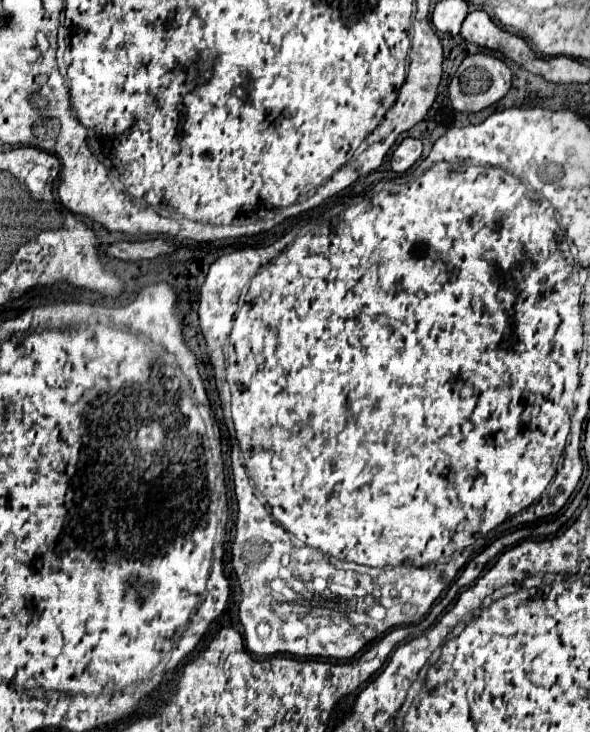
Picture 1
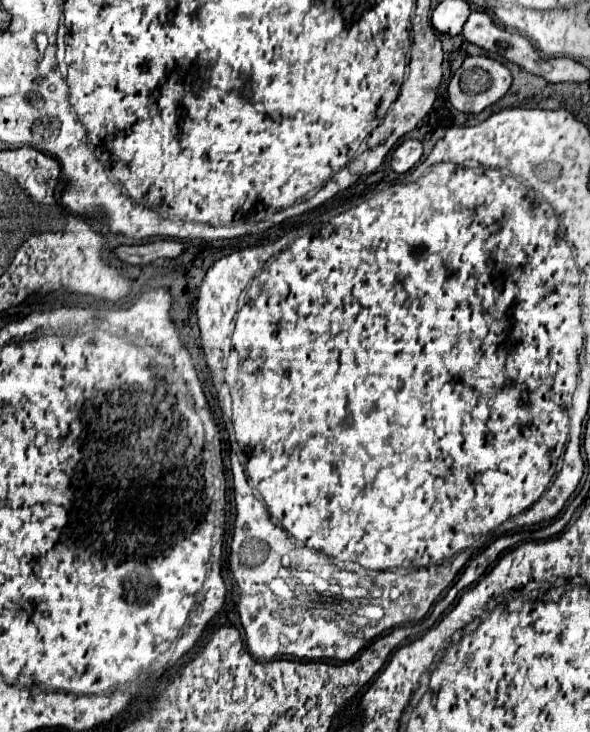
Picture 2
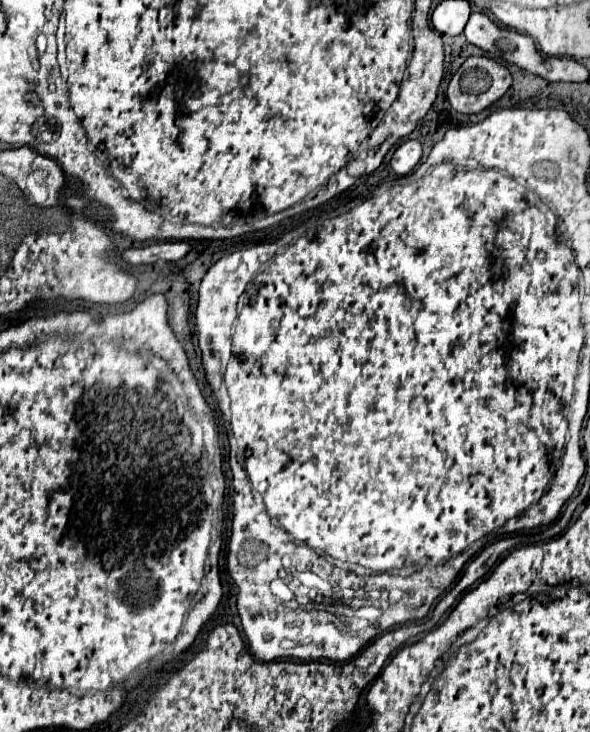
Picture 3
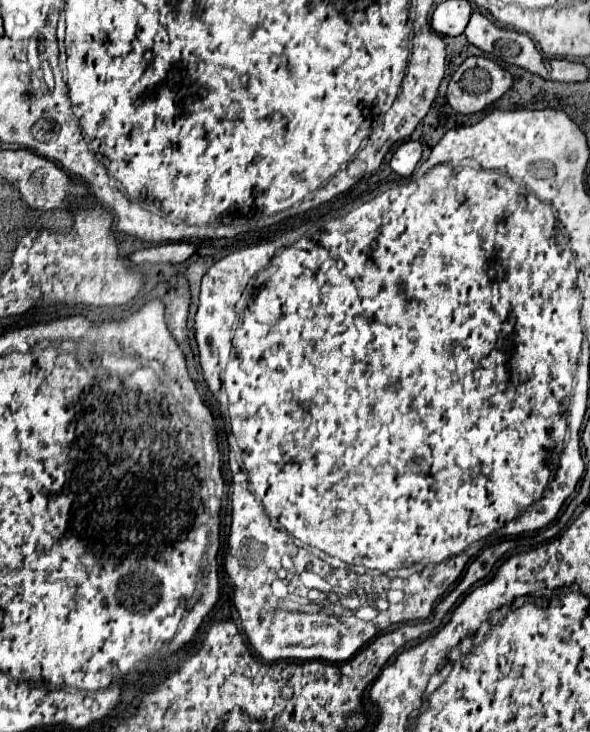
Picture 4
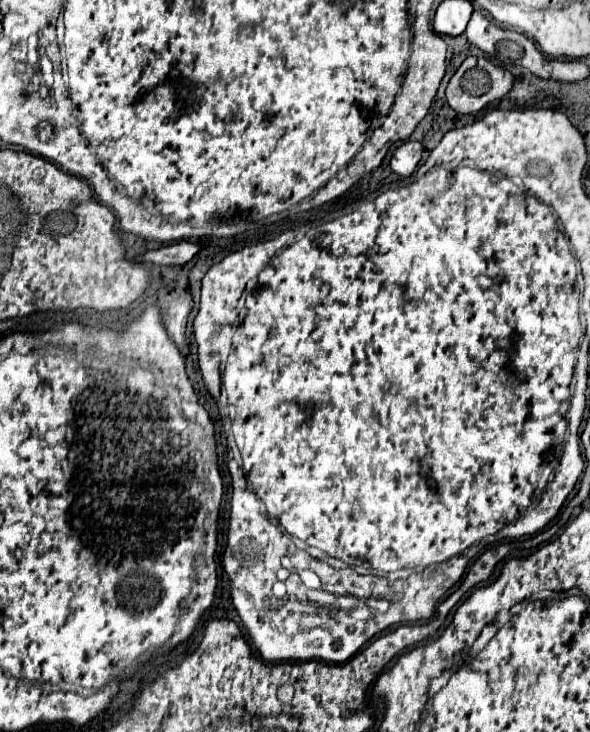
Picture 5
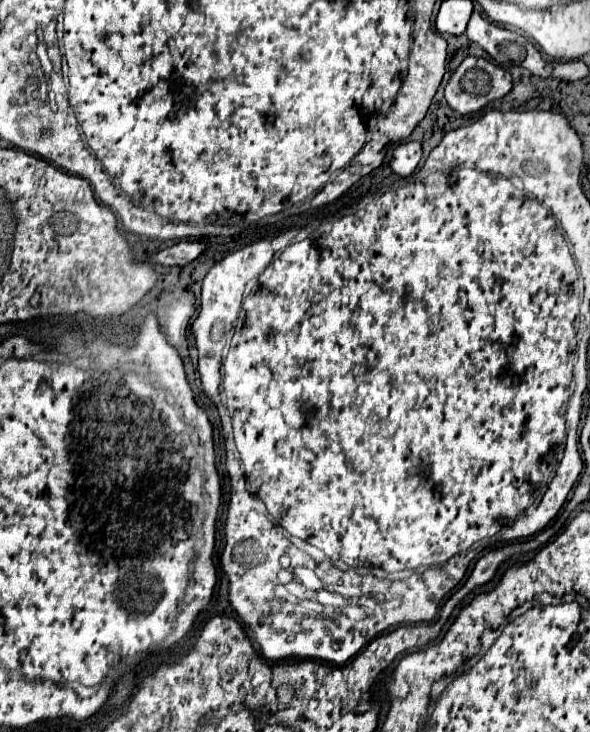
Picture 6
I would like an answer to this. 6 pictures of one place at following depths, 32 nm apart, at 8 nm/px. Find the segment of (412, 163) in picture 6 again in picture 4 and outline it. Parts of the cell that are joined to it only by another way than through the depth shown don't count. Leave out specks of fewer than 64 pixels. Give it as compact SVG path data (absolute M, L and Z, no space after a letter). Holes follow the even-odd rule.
M408 140L394 152L394 156L390 160L390 166L396 174L410 176L414 172L416 164L420 162L420 158L422 158L422 144L414 142L414 140Z

